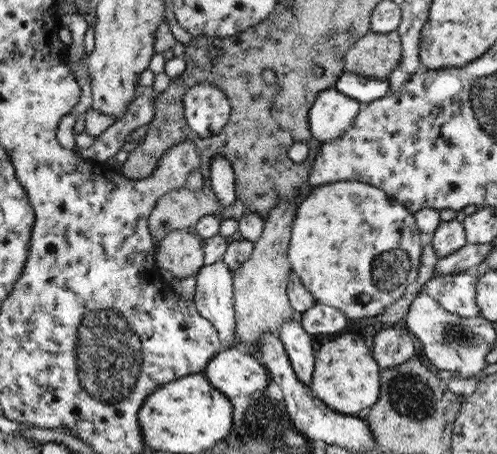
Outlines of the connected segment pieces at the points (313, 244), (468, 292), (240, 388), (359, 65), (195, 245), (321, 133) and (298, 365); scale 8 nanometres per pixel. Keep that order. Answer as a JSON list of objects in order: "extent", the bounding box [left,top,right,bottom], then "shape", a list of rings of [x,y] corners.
[{"extent":[290,180,425,319],"shape":[[[356,180],[340,181],[339,183],[309,188],[308,192],[303,195],[299,204],[298,214],[295,216],[294,224],[291,227],[290,263],[292,270],[301,278],[302,284],[306,286],[306,290],[312,294],[316,302],[339,309],[346,314],[348,319],[373,319],[377,315],[383,314],[382,310],[388,304],[400,300],[400,296],[406,290],[406,286],[416,280],[424,243],[425,237],[418,227],[415,214],[412,214],[407,206],[396,201],[390,194],[384,193],[384,190],[376,188],[375,185],[365,184],[363,181]]]},{"extent":[425,272,480,319],"shape":[[[464,272],[438,275],[425,282],[425,291],[447,312],[476,319],[480,310],[476,302],[478,276]]]},{"extent":[202,346,269,398],"shape":[[[236,346],[220,350],[202,373],[228,397],[258,398],[265,394],[269,384],[266,369],[256,356]]]},{"extent":[346,31,403,80],"shape":[[[398,31],[386,34],[369,32],[347,52],[346,70],[362,76],[389,80],[403,58]]]},{"extent":[156,230,205,279],"shape":[[[173,230],[160,241],[156,262],[177,279],[195,276],[205,266],[202,240],[188,230]]]},{"extent":[309,87,360,142],"shape":[[[335,87],[320,93],[309,111],[312,136],[318,142],[330,142],[342,136],[359,115],[360,101]]]},{"extent":[278,319,314,385],"shape":[[[295,319],[285,323],[279,330],[278,336],[289,356],[295,377],[309,385],[312,380],[312,370],[314,370],[314,348],[312,348],[310,333],[304,328],[303,322]]]}]

